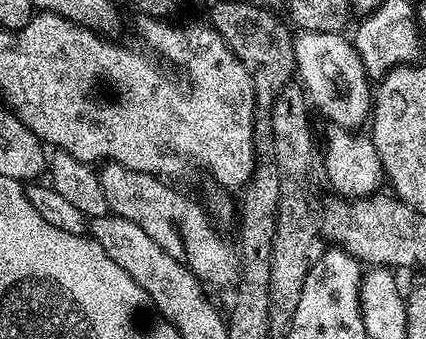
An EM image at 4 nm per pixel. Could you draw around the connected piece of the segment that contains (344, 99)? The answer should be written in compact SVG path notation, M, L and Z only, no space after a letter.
M299 31L295 35L297 79L314 108L331 119L329 121L339 127L359 129L373 115L373 83L354 42L345 36L338 31Z

